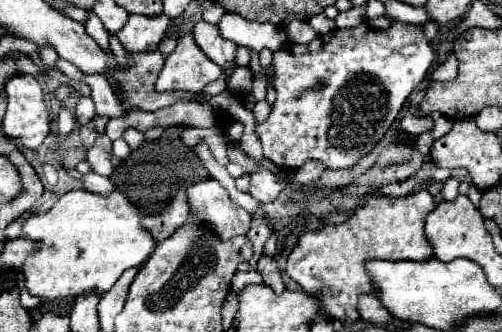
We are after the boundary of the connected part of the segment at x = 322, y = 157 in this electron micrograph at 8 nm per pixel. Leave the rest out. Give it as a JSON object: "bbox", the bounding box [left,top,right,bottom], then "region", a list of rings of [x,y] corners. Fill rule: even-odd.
{"bbox":[257,17,435,171],"region":[[[389,17],[365,19],[365,23],[355,29],[335,29],[329,41],[317,37],[307,45],[291,43],[275,51],[271,67],[273,87],[279,89],[279,95],[269,119],[257,125],[257,137],[263,143],[265,157],[287,171],[299,169],[309,159],[321,161],[325,169],[353,167],[383,139],[411,91],[425,79],[433,59],[435,51],[423,37],[419,25],[399,23]],[[317,81],[325,81],[321,91],[313,89]]]}

